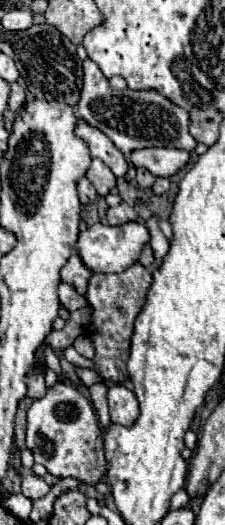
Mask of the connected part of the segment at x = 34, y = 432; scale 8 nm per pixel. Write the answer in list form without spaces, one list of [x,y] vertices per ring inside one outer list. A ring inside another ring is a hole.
[[[67,381],[55,383],[51,389],[47,389],[45,397],[35,399],[33,405],[29,407],[27,411],[27,449],[33,453],[35,463],[41,463],[53,477],[59,477],[59,479],[75,477],[79,483],[97,485],[99,479],[107,473],[107,463],[103,455],[103,435],[101,435],[97,413],[91,401],[75,385]]]

